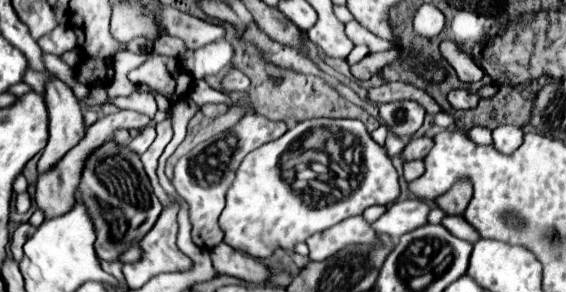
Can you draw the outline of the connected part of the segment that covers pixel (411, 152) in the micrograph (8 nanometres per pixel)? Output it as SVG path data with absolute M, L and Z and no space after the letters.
M416 136L416 138L408 140L408 144L404 146L400 158L404 162L408 162L408 160L422 160L424 154L428 154L428 150L432 148L432 144L434 144L432 138L428 138L428 136Z

